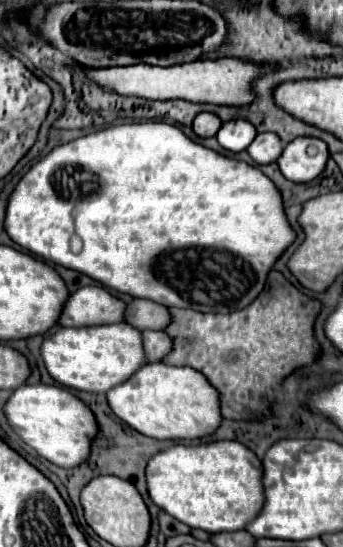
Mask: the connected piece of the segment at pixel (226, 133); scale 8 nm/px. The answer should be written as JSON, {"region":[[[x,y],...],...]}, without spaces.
{"region":[[[237,118],[237,120],[229,120],[229,122],[221,124],[221,130],[217,132],[217,140],[225,150],[237,154],[253,142],[255,134],[257,132],[251,122]]]}

